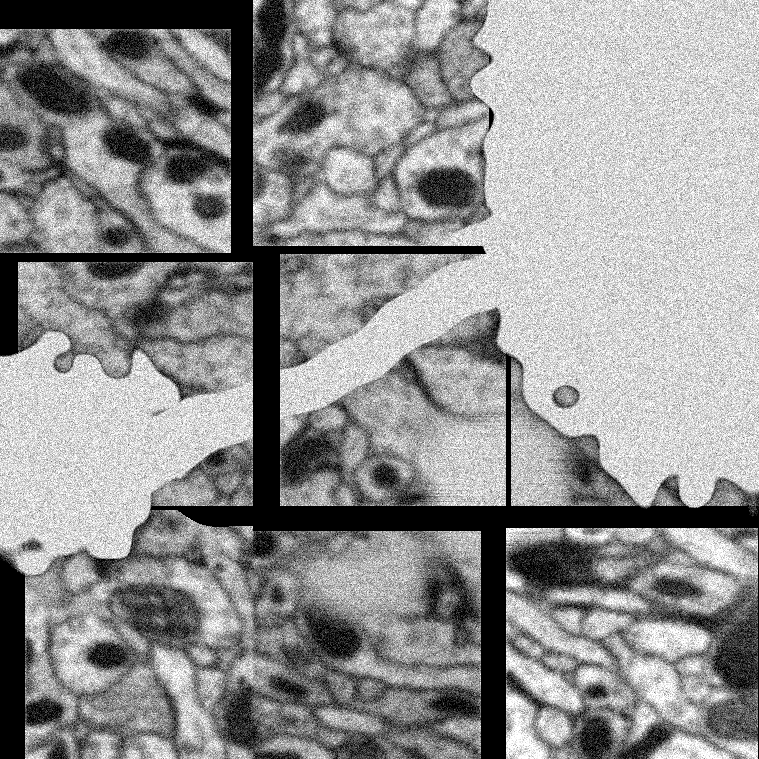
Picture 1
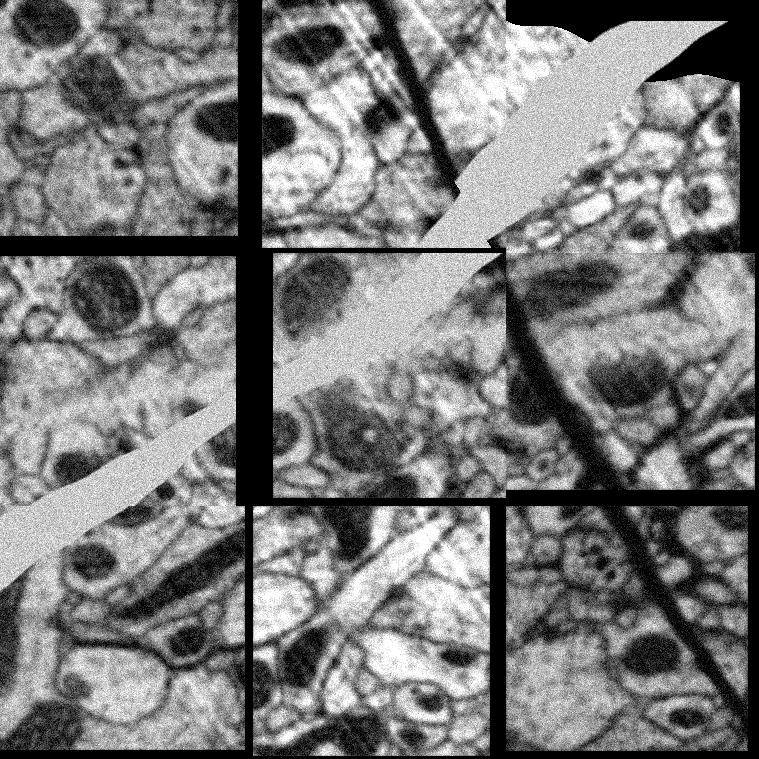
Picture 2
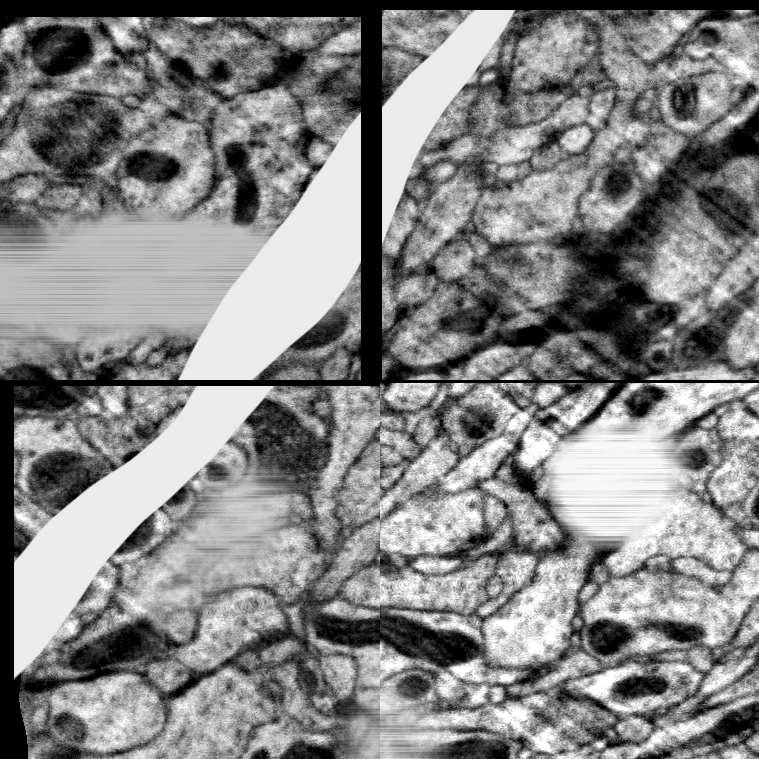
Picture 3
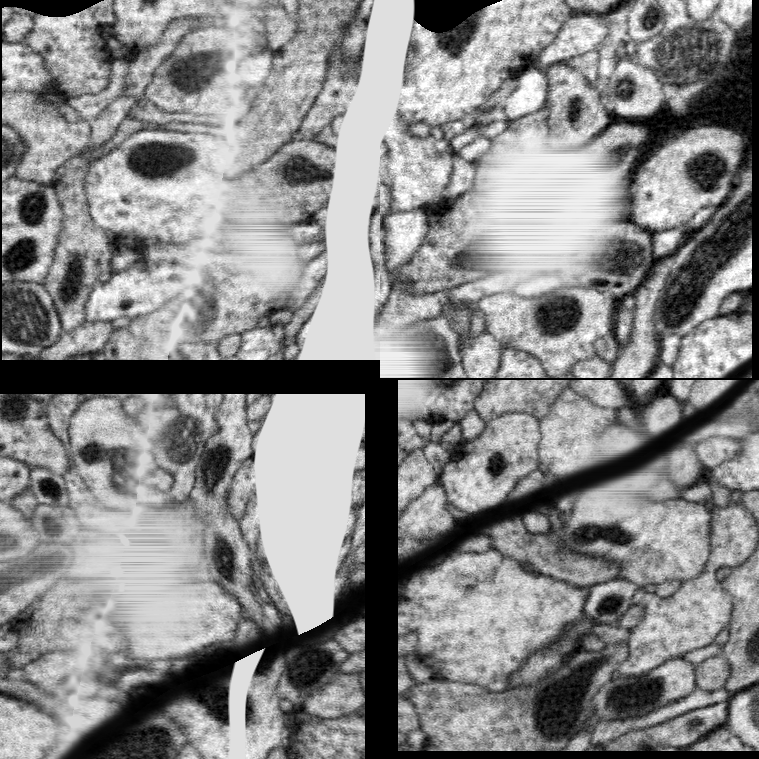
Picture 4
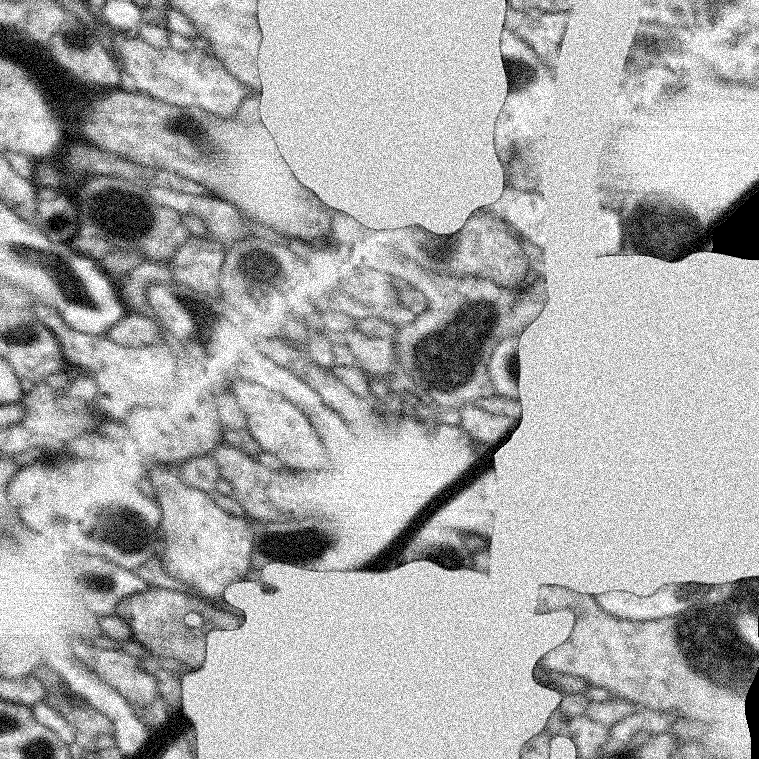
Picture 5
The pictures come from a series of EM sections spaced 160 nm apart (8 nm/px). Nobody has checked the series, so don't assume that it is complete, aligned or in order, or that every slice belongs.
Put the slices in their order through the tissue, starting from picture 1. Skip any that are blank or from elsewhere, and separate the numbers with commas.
1, 3, 5, 2, 4

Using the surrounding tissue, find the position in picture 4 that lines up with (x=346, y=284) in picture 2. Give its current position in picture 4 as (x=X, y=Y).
(x=223, y=266)

